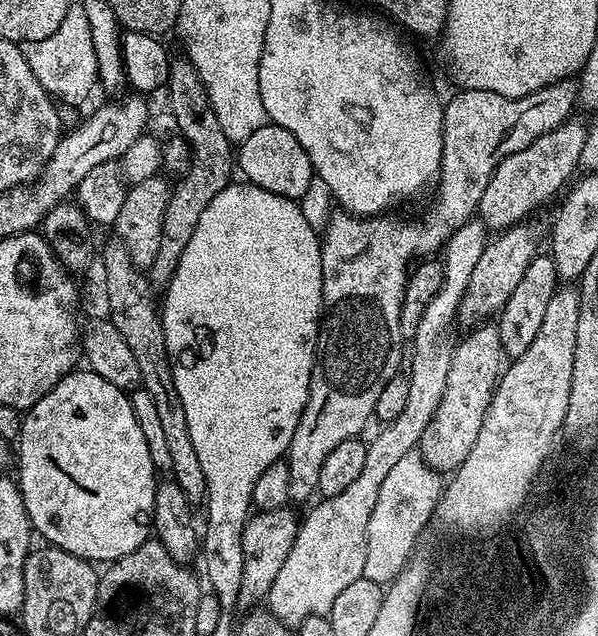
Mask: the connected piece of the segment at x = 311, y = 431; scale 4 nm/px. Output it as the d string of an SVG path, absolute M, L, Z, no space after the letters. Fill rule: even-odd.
M574 77L562 78L560 82L554 82L552 86L546 86L535 91L529 96L521 96L520 98L510 98L509 96L497 96L497 92L485 92L484 90L465 90L460 89L459 94L455 94L451 99L446 99L443 108L443 155L441 156L441 168L439 169L439 177L437 179L437 187L439 191L435 194L435 203L431 206L431 211L427 214L427 219L424 222L394 222L393 219L387 218L391 216L356 216L346 212L332 213L331 218L327 221L327 227L321 232L321 264L323 265L323 311L319 324L319 340L315 343L315 356L317 361L313 364L313 372L311 373L311 383L309 384L309 396L305 408L301 412L301 420L297 424L297 432L293 432L293 440L291 446L287 449L285 461L289 468L289 476L291 483L289 484L289 492L292 499L307 498L312 493L318 491L319 481L321 480L321 464L325 464L325 456L329 456L329 452L333 452L333 448L337 448L337 444L341 444L350 438L358 438L364 432L363 429L367 426L367 421L372 421L375 405L377 404L377 396L381 396L381 388L385 388L385 384L389 384L389 380L400 373L401 366L399 361L403 358L403 330L399 327L399 321L403 318L403 297L407 294L407 269L411 266L411 261L414 258L423 258L426 254L438 255L446 246L447 241L453 236L453 232L457 228L464 225L466 222L472 221L473 215L478 211L481 195L485 193L485 188L489 188L489 180L493 176L493 172L501 164L501 160L505 160L509 156L513 156L513 152L521 152L521 148L529 148L529 144L533 144L533 140L537 140L537 136L545 136L545 132L553 132L553 128L557 128L562 122L568 121L572 117L571 109L576 109L577 99L579 96L579 83Z

